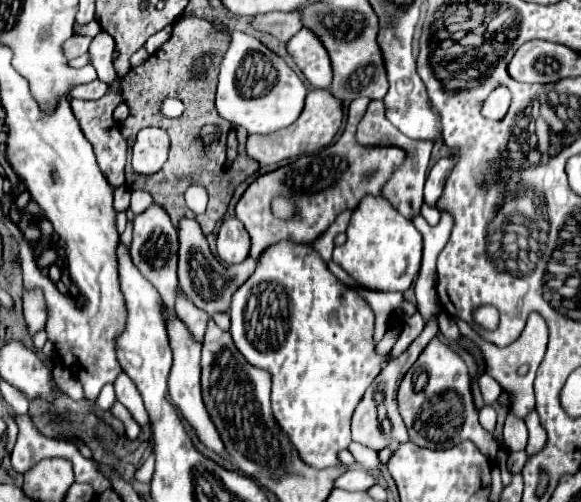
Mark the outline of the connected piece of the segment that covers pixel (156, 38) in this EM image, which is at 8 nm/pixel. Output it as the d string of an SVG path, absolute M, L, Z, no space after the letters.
M166 26L164 30L160 30L160 32L156 32L146 44L144 44L144 48L146 48L146 52L148 54L154 54L166 40L168 40L168 34L172 32L172 26Z

